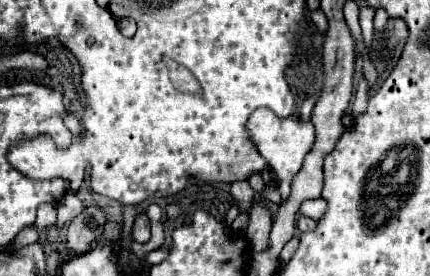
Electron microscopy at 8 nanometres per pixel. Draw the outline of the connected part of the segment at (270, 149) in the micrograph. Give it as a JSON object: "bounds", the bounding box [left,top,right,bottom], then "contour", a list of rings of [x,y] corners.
{"bounds":[249,109,315,203],"contour":[[[259,109],[251,115],[249,133],[251,133],[253,141],[259,145],[259,153],[263,155],[267,165],[273,169],[282,199],[281,203],[285,202],[290,194],[291,179],[299,173],[299,169],[305,161],[305,155],[311,151],[311,147],[315,143],[313,123],[305,123],[305,121],[299,121],[299,119],[293,119],[293,117],[279,119],[269,109]]]}

